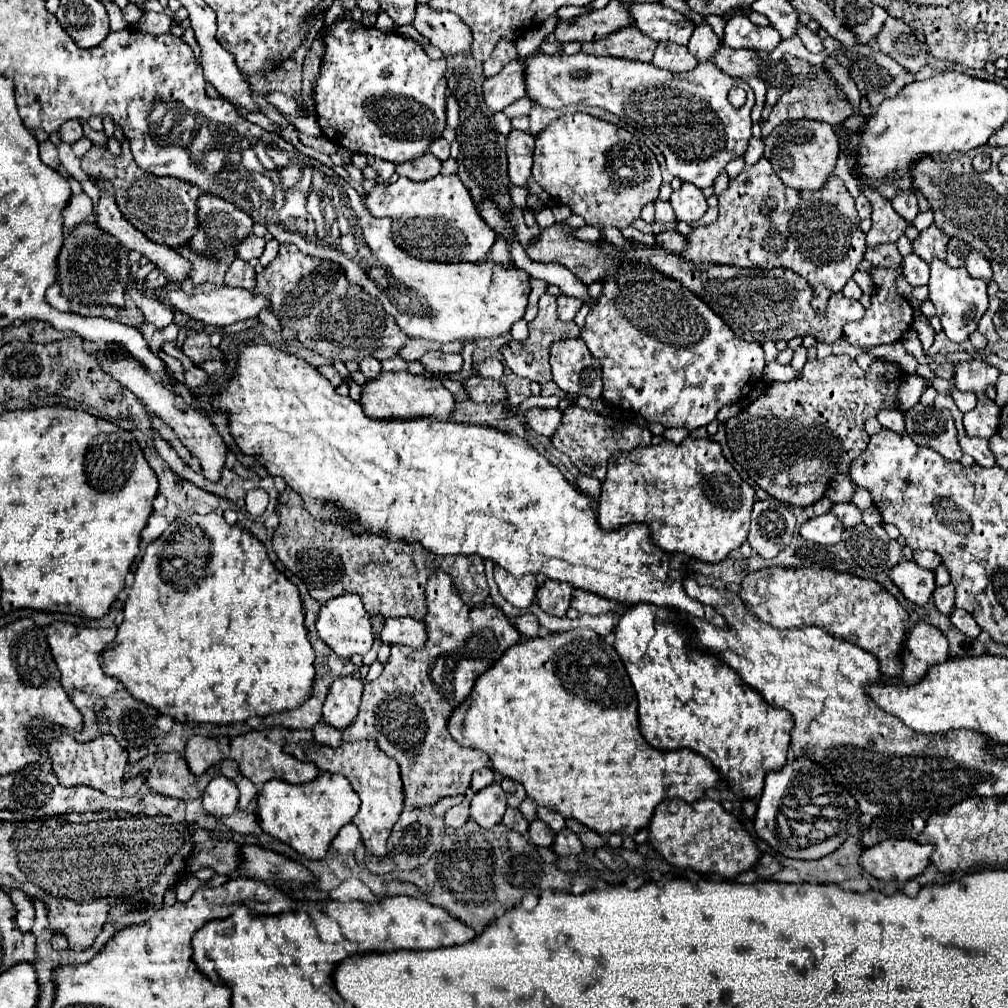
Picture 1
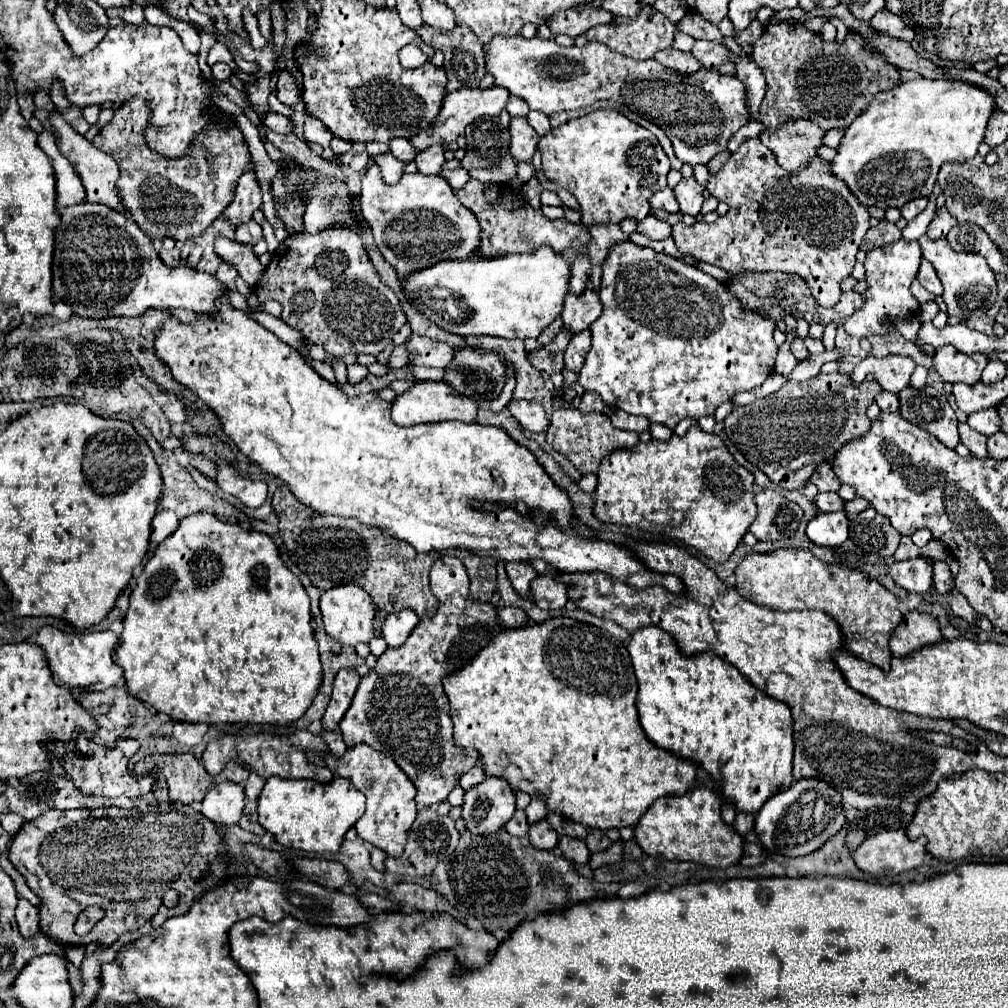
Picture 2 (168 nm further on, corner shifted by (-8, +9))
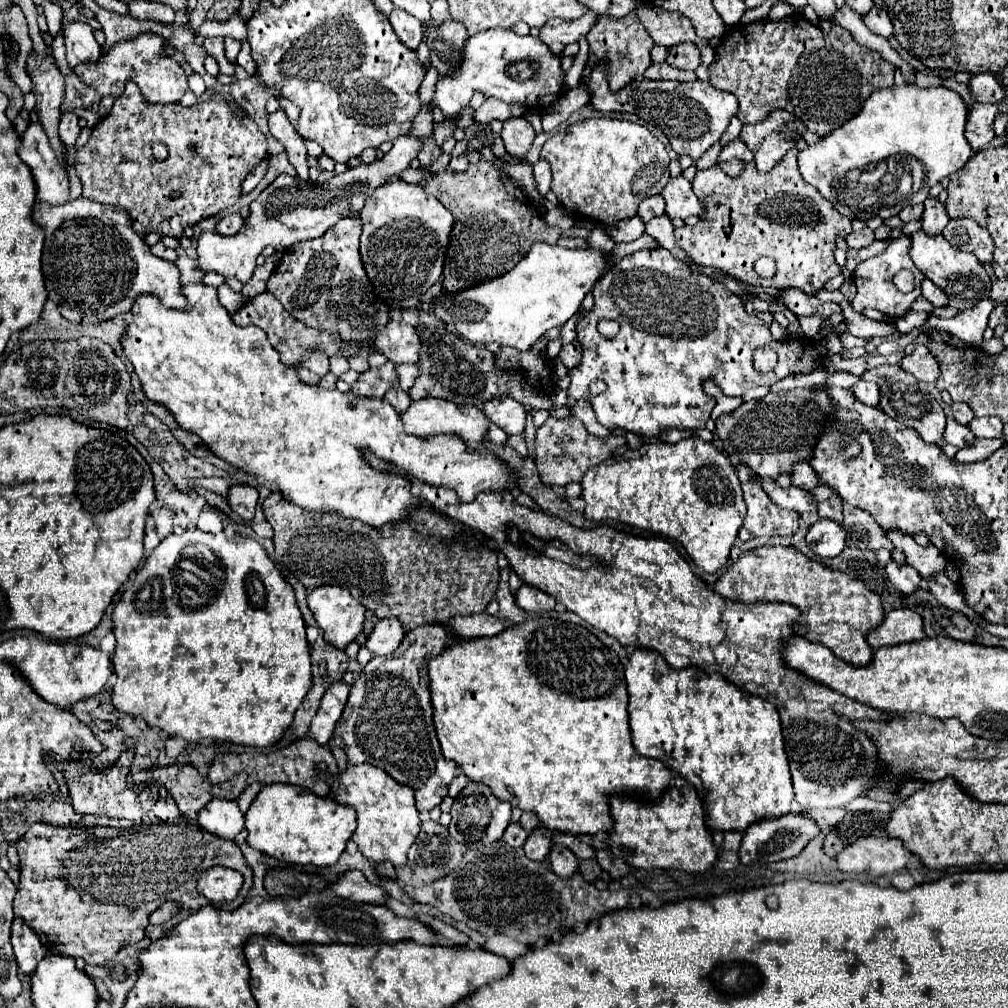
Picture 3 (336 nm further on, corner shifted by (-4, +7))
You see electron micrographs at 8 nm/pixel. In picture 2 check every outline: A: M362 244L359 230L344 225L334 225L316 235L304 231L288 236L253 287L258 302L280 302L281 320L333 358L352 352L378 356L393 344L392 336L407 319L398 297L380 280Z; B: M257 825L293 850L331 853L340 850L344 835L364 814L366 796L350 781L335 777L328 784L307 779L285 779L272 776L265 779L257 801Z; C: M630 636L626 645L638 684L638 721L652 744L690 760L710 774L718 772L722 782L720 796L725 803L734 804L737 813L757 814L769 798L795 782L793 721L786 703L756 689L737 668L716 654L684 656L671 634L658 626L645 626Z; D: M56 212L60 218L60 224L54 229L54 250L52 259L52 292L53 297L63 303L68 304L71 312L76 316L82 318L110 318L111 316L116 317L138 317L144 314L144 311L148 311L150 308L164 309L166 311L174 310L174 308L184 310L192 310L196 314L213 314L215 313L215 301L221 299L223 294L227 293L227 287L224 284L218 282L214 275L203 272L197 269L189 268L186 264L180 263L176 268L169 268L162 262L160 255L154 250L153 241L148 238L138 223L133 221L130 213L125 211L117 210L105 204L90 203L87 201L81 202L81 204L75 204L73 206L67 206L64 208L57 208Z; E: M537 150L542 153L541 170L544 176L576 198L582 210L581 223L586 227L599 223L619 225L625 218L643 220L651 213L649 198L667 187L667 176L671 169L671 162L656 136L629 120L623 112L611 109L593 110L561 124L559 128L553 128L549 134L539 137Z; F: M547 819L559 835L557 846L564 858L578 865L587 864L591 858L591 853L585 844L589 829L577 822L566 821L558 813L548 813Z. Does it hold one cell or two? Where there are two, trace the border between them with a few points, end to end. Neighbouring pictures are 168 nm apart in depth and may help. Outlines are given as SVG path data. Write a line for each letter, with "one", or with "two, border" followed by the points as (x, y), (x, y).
A: one
B: one
C: one
D: one
E: one
F: two, border (559, 837), (568, 835), (584, 841)

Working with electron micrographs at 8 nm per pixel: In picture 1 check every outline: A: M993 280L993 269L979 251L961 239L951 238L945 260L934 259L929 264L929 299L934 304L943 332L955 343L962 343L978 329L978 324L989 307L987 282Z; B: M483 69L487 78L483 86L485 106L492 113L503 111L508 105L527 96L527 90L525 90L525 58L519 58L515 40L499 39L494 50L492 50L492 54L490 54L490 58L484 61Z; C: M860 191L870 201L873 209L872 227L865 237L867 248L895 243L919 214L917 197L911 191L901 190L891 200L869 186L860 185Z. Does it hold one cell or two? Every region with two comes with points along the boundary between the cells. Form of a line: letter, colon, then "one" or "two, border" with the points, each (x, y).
A: two, border (944, 260), (953, 267), (962, 266), (972, 276), (983, 278), (987, 281)
B: two, border (518, 58), (513, 58), (495, 74), (486, 77)
C: two, border (891, 200), (891, 207), (901, 217), (910, 222)

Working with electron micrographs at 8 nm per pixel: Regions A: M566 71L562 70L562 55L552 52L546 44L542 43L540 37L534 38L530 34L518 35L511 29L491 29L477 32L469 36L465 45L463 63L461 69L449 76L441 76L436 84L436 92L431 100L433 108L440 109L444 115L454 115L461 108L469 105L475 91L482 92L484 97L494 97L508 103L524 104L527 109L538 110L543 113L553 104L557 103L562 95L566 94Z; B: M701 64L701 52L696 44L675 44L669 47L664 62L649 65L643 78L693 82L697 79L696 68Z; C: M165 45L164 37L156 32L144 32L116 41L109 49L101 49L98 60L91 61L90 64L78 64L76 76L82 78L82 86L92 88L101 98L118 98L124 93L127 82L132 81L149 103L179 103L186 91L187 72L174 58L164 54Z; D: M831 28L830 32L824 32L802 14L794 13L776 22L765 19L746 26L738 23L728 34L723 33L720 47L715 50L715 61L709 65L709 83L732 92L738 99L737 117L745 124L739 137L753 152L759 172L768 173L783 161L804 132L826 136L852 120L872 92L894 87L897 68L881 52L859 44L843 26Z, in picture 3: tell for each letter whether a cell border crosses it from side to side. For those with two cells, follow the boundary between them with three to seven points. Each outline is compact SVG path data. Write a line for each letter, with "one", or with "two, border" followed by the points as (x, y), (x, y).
A: one
B: two, border (664, 61), (676, 67), (694, 71)
C: one
D: two, border (745, 125), (758, 123), (775, 109), (785, 109), (799, 119), (807, 130)

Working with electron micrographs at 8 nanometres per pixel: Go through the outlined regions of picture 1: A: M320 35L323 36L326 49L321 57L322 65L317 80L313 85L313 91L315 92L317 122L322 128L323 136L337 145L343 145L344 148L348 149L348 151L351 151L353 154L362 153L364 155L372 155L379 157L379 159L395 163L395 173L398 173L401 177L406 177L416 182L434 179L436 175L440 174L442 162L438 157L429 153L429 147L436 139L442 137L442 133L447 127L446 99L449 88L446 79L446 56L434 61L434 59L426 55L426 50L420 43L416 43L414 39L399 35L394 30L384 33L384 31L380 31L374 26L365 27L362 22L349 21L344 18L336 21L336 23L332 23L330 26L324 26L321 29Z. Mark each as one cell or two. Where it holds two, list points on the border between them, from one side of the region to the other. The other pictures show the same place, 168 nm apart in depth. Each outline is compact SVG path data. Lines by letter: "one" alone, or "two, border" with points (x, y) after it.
A: two, border (428, 152), (412, 158), (396, 165)

